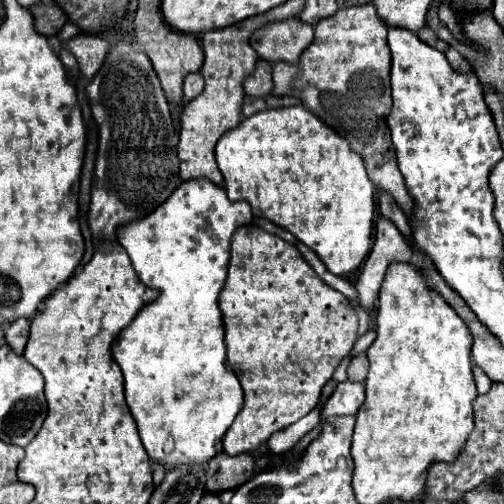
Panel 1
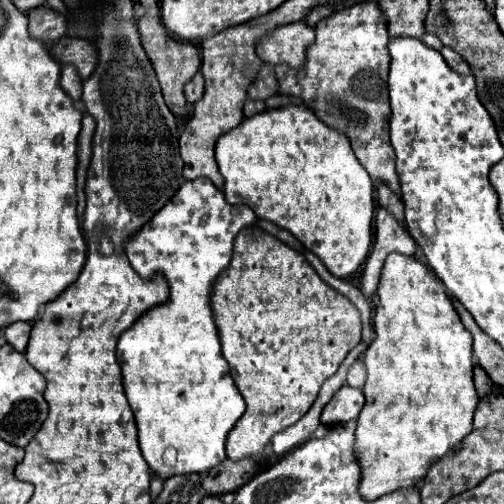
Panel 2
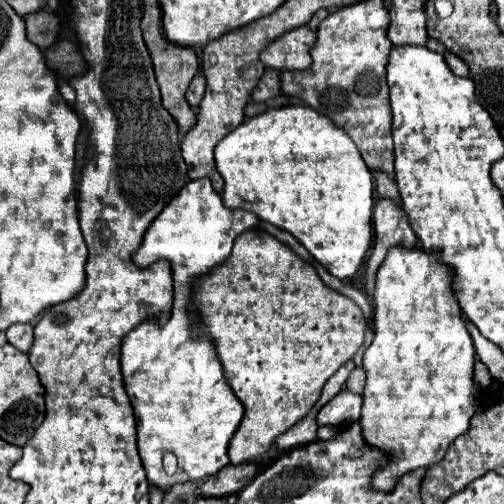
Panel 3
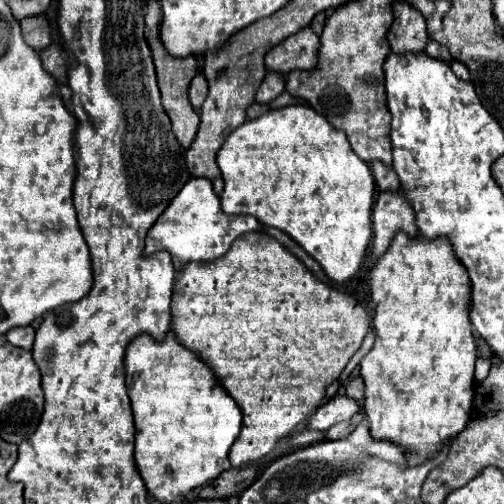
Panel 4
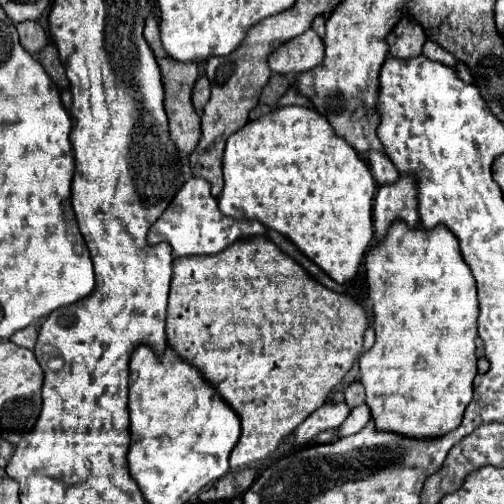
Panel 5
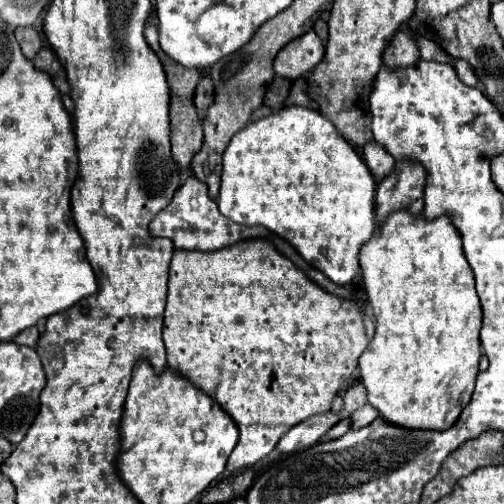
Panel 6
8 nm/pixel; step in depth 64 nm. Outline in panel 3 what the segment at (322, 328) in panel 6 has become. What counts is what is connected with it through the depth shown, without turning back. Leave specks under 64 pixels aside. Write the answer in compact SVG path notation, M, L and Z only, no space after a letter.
M250 228L236 238L230 258L218 266L218 270L200 278L194 300L198 304L198 318L202 320L200 332L212 336L226 378L230 380L228 384L244 404L244 418L228 444L232 464L258 458L280 434L302 420L318 400L328 378L350 360L364 342L366 320L362 310L350 298L328 288L312 264L262 228Z

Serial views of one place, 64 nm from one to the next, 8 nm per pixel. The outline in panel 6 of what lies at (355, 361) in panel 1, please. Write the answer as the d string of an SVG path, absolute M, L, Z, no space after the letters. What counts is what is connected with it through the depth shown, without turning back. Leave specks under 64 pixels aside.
M358 382L358 384L350 386L346 390L346 394L344 394L344 410L348 414L352 414L354 410L362 408L364 404L368 404L368 398L366 398L366 392L364 392L364 384Z

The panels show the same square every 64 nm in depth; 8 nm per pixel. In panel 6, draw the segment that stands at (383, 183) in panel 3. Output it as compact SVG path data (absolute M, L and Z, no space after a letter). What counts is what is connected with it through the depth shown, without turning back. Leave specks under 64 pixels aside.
M368 142L364 146L364 160L376 182L390 176L396 166L396 160L392 160L392 156L388 156L388 152L384 152L384 148L380 148L376 142Z

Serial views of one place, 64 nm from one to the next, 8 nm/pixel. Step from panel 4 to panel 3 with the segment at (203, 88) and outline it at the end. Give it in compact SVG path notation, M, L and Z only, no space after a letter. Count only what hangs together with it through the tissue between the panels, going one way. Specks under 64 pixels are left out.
M198 72L198 74L192 78L192 82L190 82L190 86L188 86L188 92L186 92L186 100L188 100L188 104L190 104L192 108L196 108L196 106L200 104L202 96L204 96L204 90L206 90L206 80L204 80L204 74Z

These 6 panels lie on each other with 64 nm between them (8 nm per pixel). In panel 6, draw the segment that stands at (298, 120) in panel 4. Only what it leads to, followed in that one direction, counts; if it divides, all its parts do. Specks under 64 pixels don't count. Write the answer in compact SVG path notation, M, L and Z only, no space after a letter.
M286 106L286 108L280 108L278 112L272 112L270 116L266 118L260 118L256 122L250 122L246 124L240 132L236 132L228 144L228 148L224 150L224 170L222 170L222 186L220 186L220 196L218 196L218 208L220 212L234 220L236 224L244 224L244 226L266 226L270 232L282 236L284 240L288 240L298 252L300 256L312 264L314 268L318 268L320 272L324 272L332 282L336 284L348 284L360 270L358 266L358 254L360 254L360 248L372 238L372 234L376 232L376 218L372 216L372 200L376 196L376 182L366 166L366 162L362 160L362 156L336 132L334 124L324 118L320 112L316 110L310 110L310 108L304 108L304 106Z

